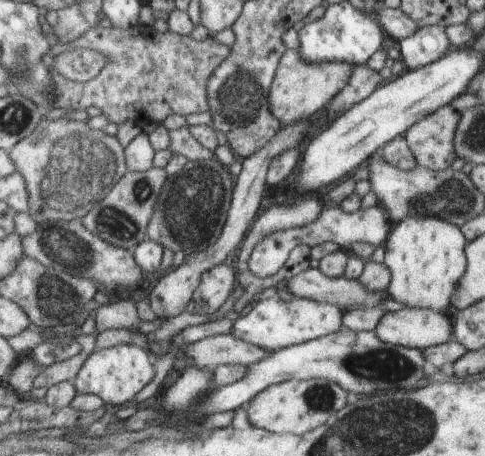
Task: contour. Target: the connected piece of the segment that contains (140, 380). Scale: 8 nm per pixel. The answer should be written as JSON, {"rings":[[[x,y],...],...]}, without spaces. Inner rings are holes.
{"rings":[[[125,343],[103,349],[90,348],[72,383],[77,393],[92,393],[100,396],[106,404],[118,404],[118,408],[122,408],[122,404],[130,402],[152,378],[154,368],[148,352],[137,345]]]}

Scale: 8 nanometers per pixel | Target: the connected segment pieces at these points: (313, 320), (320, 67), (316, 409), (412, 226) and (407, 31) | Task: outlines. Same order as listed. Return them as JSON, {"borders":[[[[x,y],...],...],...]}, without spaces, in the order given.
{"borders":[[[[274,295],[266,300],[260,300],[246,316],[238,316],[230,334],[274,352],[336,333],[340,326],[342,312],[338,320],[338,305],[300,297],[294,297],[286,302],[278,295]]],[[[288,49],[281,58],[280,68],[273,78],[272,88],[269,90],[269,103],[273,115],[281,122],[282,127],[294,125],[298,121],[309,119],[318,110],[326,107],[353,76],[356,65],[344,61],[324,61],[323,63],[309,63],[305,61],[298,49]]],[[[290,379],[261,390],[246,406],[250,422],[258,428],[278,434],[306,434],[316,426],[324,426],[338,410],[346,406],[348,391],[326,379]]],[[[423,215],[405,218],[404,221],[395,223],[394,230],[389,232],[386,239],[383,263],[390,269],[391,281],[387,291],[393,300],[407,304],[408,307],[442,311],[448,308],[450,296],[456,288],[456,280],[467,269],[465,254],[466,237],[458,225],[451,223],[443,216]]],[[[379,3],[374,15],[386,37],[402,41],[417,32],[418,26],[402,9],[393,9]]]]}

